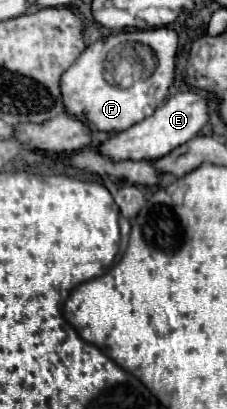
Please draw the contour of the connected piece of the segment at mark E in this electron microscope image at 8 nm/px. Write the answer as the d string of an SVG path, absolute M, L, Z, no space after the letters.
M192 91L176 93L160 109L156 109L156 113L132 125L130 129L108 137L96 149L100 149L104 157L112 157L112 161L142 161L142 159L154 161L168 155L172 149L180 147L184 141L190 141L192 137L196 137L198 131L206 125L206 121L208 121L206 101L200 95Z

